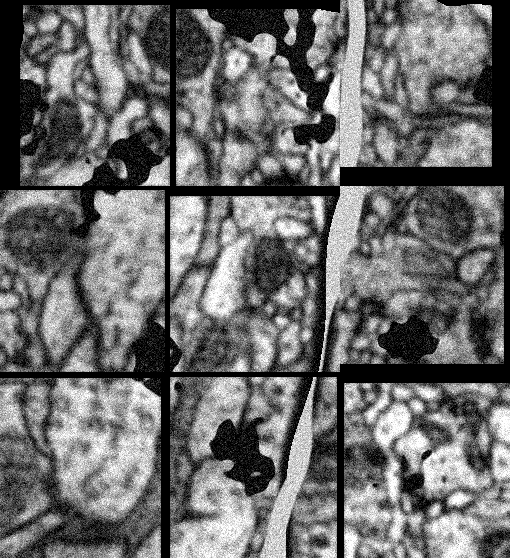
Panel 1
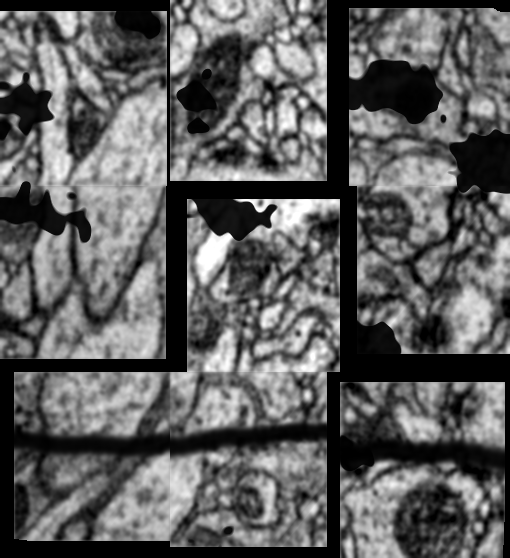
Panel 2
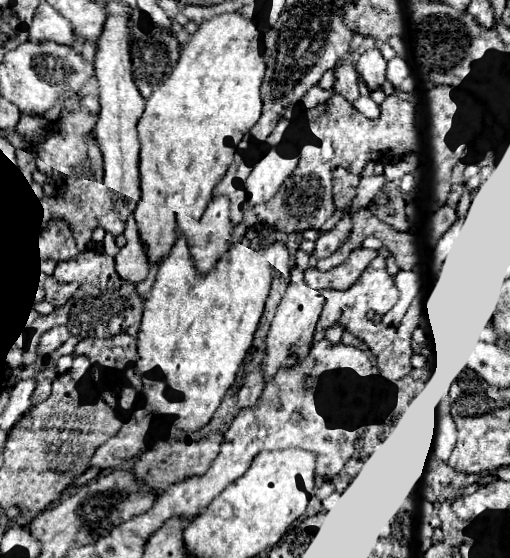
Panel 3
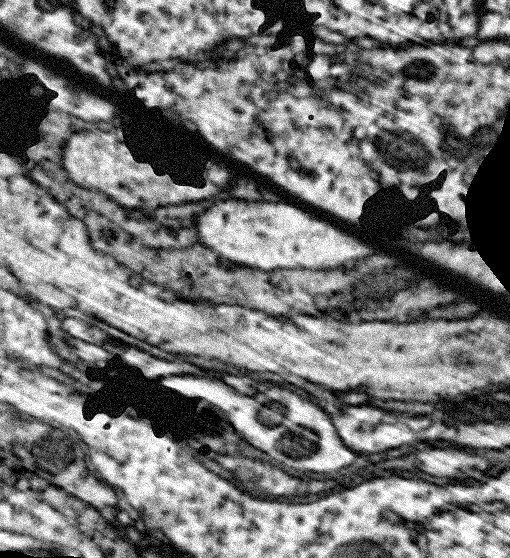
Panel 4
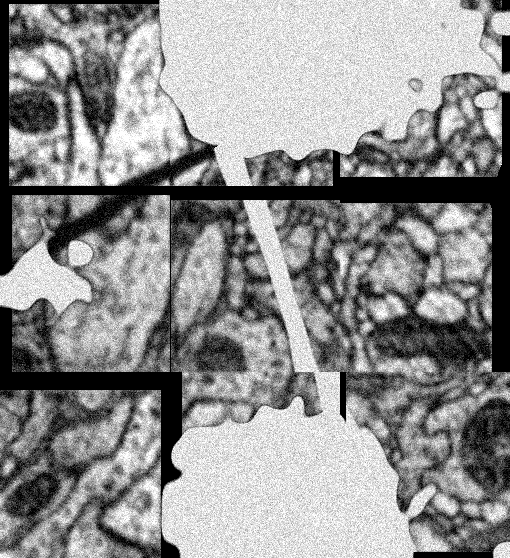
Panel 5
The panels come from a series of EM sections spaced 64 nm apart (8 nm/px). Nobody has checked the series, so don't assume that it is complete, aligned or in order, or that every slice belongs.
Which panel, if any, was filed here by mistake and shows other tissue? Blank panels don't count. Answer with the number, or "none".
4

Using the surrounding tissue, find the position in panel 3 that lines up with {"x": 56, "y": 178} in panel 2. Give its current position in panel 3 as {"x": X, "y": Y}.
{"x": 119, "y": 111}

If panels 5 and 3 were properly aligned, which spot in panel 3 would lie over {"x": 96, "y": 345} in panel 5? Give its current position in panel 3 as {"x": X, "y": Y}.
{"x": 188, "y": 364}

